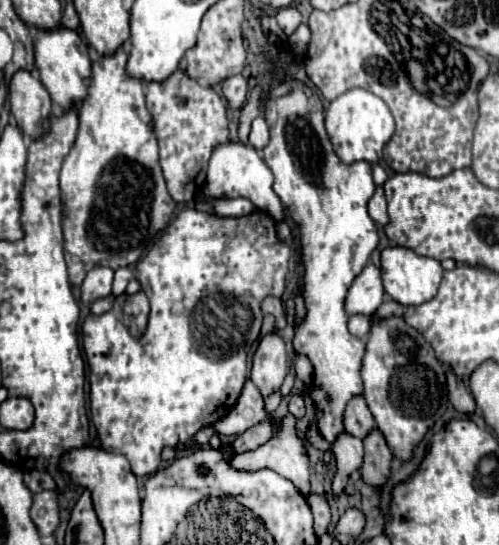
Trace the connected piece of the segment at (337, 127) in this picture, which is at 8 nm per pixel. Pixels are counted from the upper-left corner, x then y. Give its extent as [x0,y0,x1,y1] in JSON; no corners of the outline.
[326,89,394,163]

